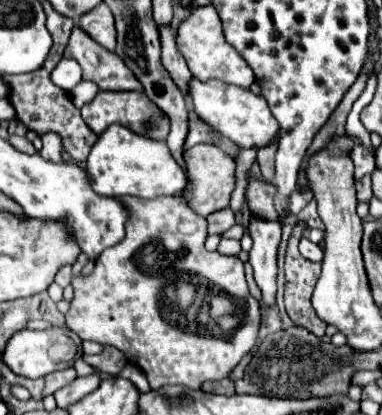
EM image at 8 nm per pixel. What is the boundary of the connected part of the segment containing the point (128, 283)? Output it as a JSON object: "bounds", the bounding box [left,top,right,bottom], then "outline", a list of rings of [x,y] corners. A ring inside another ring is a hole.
{"bounds":[66,197,262,389],"outline":[[[182,197],[118,201],[124,203],[130,215],[126,223],[126,237],[100,253],[96,267],[88,277],[72,279],[74,299],[66,313],[68,329],[72,329],[80,339],[120,349],[130,363],[138,365],[146,373],[152,389],[164,385],[200,389],[204,381],[228,377],[240,359],[256,347],[258,329],[262,325],[262,307],[248,291],[244,263],[238,257],[210,253],[204,249],[206,219],[196,215]],[[148,253],[168,259],[168,265],[172,267],[158,275],[146,275],[142,257],[148,257]],[[182,273],[198,275],[200,313],[186,313],[176,303],[164,305],[162,301],[164,289]],[[210,295],[228,297],[234,305],[238,305],[238,311],[234,311],[230,319],[226,317],[224,325],[222,319],[212,319],[208,315]]]}

